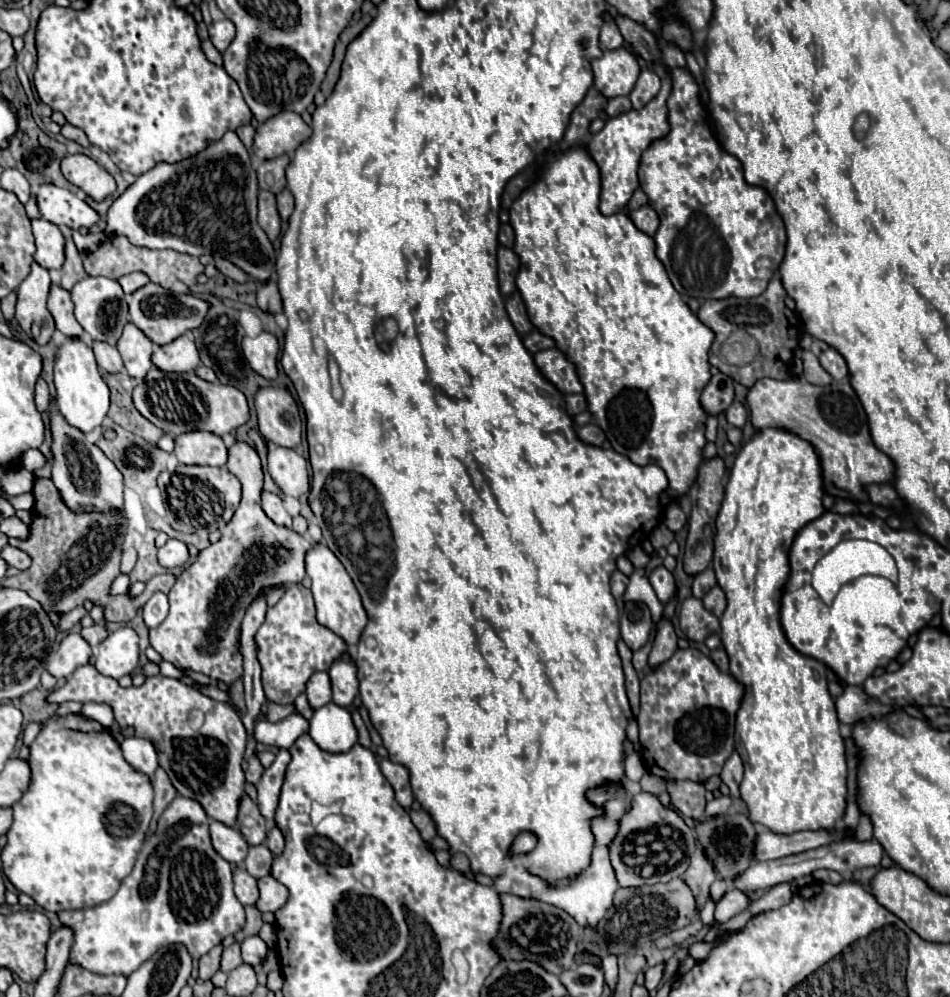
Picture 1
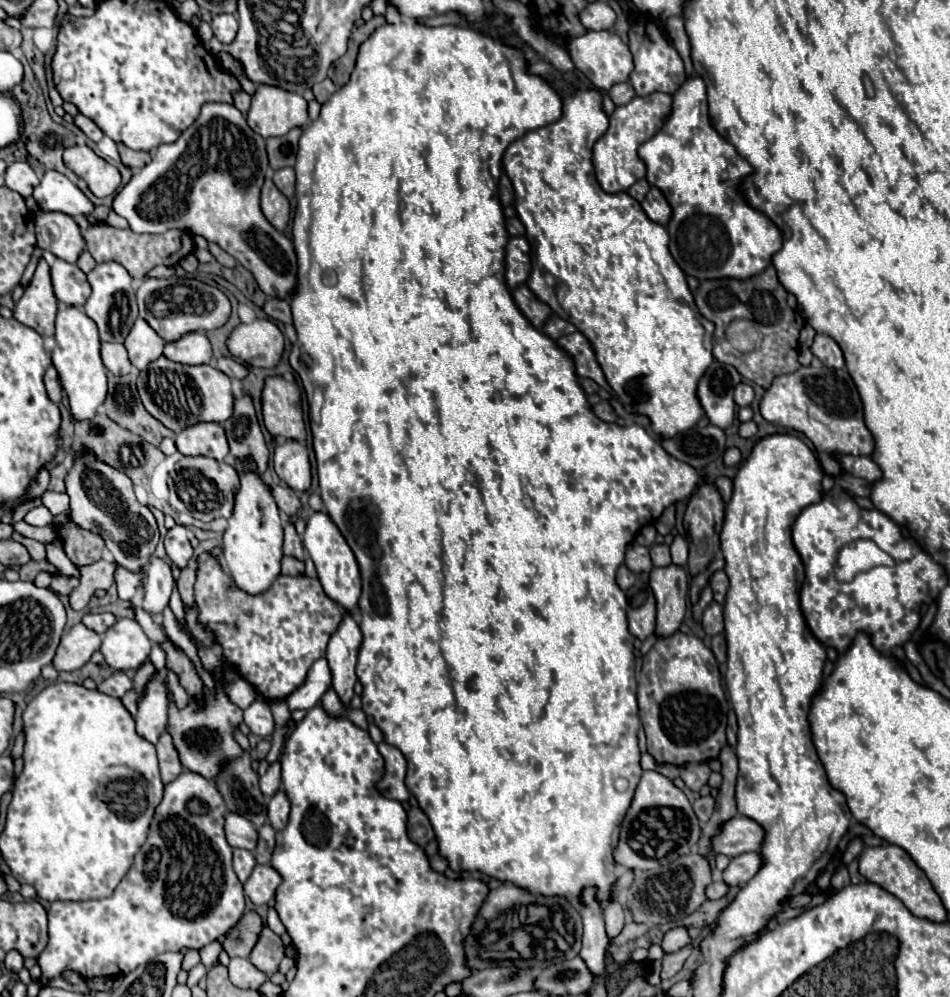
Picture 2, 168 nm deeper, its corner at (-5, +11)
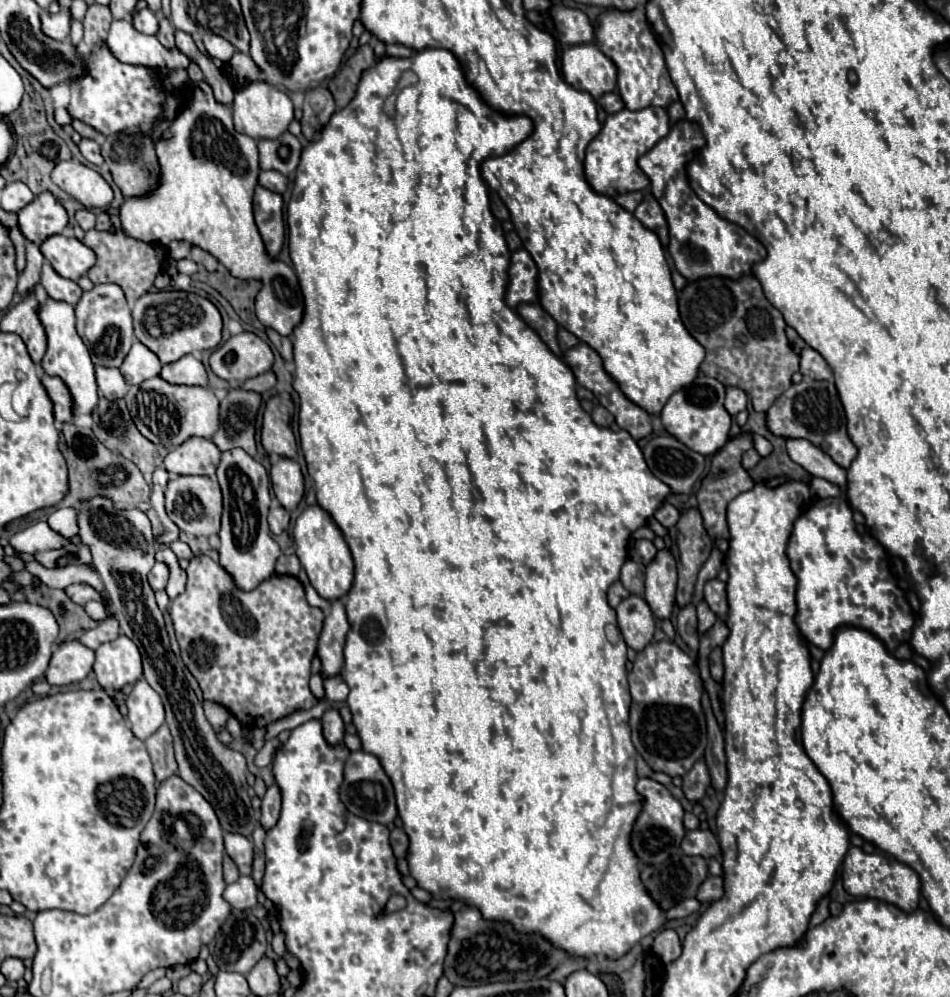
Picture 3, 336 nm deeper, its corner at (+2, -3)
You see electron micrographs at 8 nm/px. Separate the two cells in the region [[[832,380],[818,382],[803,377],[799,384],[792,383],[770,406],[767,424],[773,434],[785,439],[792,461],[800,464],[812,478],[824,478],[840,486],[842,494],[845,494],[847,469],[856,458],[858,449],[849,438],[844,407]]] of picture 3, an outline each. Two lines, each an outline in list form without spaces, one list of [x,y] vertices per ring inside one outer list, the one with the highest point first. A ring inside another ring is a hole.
[[[803,377],[799,384],[792,383],[770,406],[767,411],[767,424],[773,434],[783,439],[805,438],[828,454],[838,466],[848,469],[856,458],[858,449],[849,438],[844,407],[834,388],[835,381],[832,380],[818,382],[819,380]]]
[[[785,438],[785,444],[790,459],[800,464],[812,478],[824,478],[840,486],[842,494],[846,493],[847,469],[838,466],[828,454],[805,438]]]

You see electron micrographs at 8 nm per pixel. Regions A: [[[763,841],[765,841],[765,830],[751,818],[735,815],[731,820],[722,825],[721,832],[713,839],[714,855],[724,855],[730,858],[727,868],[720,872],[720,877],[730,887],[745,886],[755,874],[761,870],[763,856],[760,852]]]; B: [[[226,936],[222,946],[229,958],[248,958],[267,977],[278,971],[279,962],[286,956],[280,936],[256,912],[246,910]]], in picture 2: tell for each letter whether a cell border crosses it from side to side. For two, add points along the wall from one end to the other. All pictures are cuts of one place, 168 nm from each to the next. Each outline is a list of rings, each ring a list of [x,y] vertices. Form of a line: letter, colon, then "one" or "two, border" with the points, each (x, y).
A: two, border (759, 851), (748, 851), (734, 855), (730, 859)
B: two, border (264, 923), (256, 940), (248, 957)

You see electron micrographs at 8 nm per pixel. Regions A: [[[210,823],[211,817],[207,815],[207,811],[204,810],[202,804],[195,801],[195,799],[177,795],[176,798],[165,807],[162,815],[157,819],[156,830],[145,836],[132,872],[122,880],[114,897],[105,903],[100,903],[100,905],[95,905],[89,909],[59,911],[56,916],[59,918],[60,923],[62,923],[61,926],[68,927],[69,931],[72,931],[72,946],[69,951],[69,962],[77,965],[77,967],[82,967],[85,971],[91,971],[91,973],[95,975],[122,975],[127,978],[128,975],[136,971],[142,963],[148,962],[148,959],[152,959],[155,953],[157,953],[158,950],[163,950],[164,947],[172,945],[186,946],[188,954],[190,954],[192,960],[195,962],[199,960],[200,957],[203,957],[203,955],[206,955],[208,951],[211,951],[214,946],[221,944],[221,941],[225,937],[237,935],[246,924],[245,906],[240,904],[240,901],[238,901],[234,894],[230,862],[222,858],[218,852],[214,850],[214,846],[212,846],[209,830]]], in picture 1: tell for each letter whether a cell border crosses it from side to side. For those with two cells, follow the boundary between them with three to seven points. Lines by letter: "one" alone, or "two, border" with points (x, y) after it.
A: one

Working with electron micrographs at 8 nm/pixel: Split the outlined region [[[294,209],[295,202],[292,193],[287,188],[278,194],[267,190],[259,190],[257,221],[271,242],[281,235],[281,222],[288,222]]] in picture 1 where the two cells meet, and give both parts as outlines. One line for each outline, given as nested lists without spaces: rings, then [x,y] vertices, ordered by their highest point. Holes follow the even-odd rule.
[[[287,188],[280,191],[280,193],[275,194],[277,201],[277,209],[280,214],[281,222],[288,222],[290,215],[294,212],[295,202]]]
[[[259,190],[257,197],[257,221],[271,242],[281,235],[281,218],[277,209],[275,193]]]

